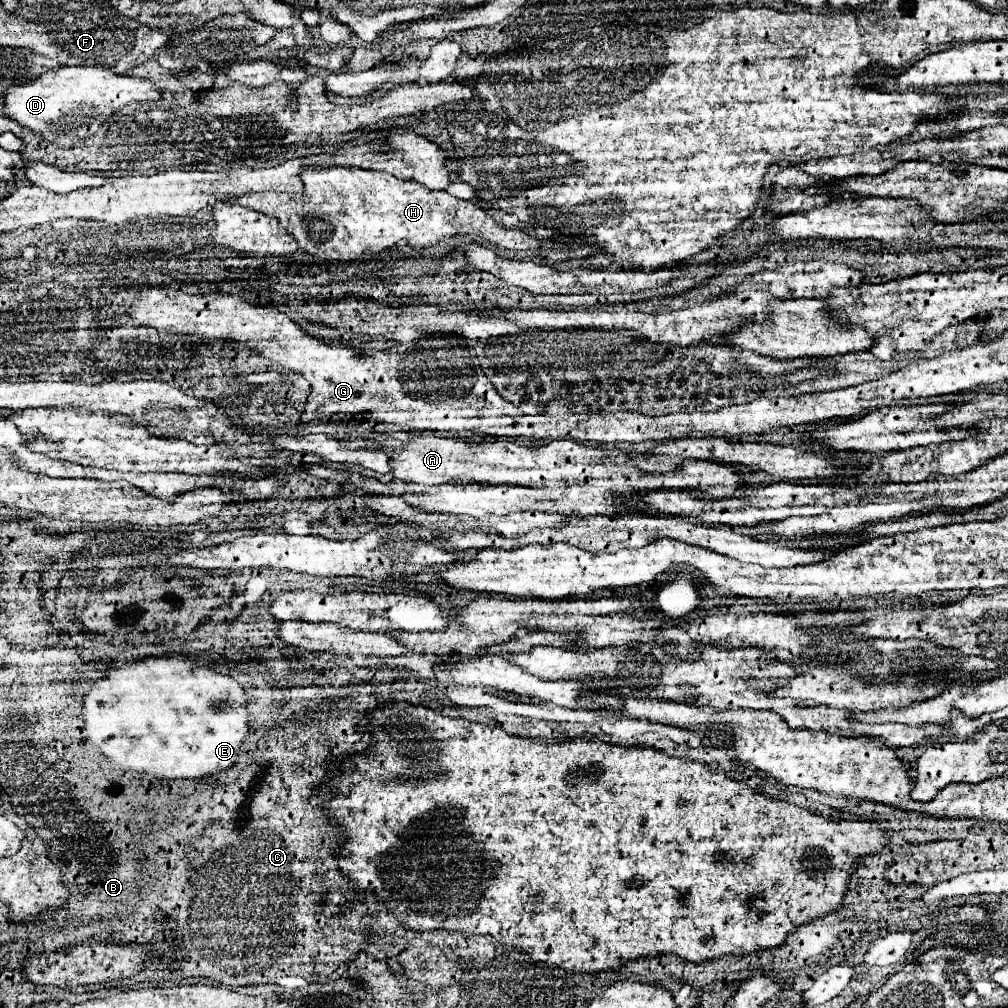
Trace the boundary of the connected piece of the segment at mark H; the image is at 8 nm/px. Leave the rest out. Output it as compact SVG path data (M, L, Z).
M309 168L303 174L303 182L305 194L301 198L293 198L292 193L259 192L230 197L224 202L277 218L299 242L301 250L341 262L365 252L381 252L401 242L413 248L427 248L457 234L469 234L487 246L533 250L533 238L523 230L503 228L479 204L459 200L449 192L423 188L415 180L399 180L387 172L359 168Z

